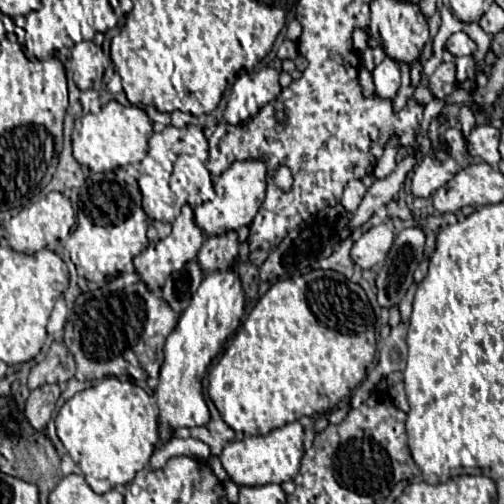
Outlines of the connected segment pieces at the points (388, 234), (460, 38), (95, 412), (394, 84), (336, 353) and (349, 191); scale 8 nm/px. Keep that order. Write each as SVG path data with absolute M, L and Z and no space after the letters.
M387 225L371 227L367 233L361 235L361 239L355 241L351 249L351 259L361 269L371 269L375 263L383 261L395 241L395 233Z
M453 33L447 43L445 43L445 49L455 55L455 57L465 57L465 55L471 55L475 51L475 43L465 35L465 33Z
M117 377L103 379L99 385L93 385L81 393L73 395L59 409L59 413L55 417L55 425L57 425L57 435L59 435L61 443L65 445L67 453L75 459L73 461L69 455L63 455L63 461L61 461L63 475L77 473L77 465L79 465L79 469L85 475L85 481L89 483L89 487L95 493L107 493L109 489L113 489L117 485L127 485L129 481L133 481L133 477L149 463L149 459L155 451L155 445L159 443L159 425L157 425L155 403L141 387L137 387L133 383L123 383Z
M385 57L385 61L379 67L375 67L373 79L375 79L375 93L379 99L393 101L397 97L397 91L401 87L401 71L395 61L389 61L389 57Z
M313 271L311 273L311 283L303 281L303 277L297 277L297 279L281 279L277 281L275 285L269 287L269 291L257 301L257 305L253 307L253 311L247 315L245 323L237 329L231 345L225 349L225 353L221 355L221 359L217 361L217 365L211 367L209 371L209 397L211 401L215 403L215 407L219 409L223 421L237 433L247 433L247 435L267 435L269 431L281 427L281 425L287 425L287 423L293 423L305 415L315 415L319 411L325 411L325 409L331 409L335 407L343 397L347 397L351 393L351 389L355 385L361 383L361 379L365 377L365 369L367 365L373 361L373 355L375 355L375 315L373 315L373 309L369 305L369 299L365 295L365 291L349 281L345 275L337 273L337 271Z
M353 179L345 185L345 191L343 191L343 197L341 197L341 205L345 209L349 209L349 213L355 213L357 207L361 205L363 197L365 197L365 185L359 181L359 179Z

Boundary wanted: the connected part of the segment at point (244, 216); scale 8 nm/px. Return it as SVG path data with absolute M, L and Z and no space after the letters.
M245 159L231 163L215 181L215 199L205 201L203 205L195 207L195 221L207 235L221 235L225 231L239 231L245 225L251 225L259 207L265 199L265 175L267 163L263 159Z

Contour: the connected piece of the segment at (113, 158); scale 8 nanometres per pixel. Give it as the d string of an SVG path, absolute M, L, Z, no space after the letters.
M115 99L101 107L99 113L87 113L75 119L73 127L73 157L79 165L89 167L95 173L111 171L123 165L139 165L149 151L149 137L153 135L153 127L149 117L139 107L123 107Z

